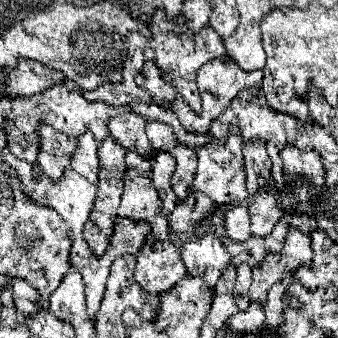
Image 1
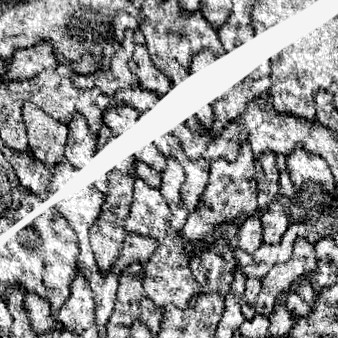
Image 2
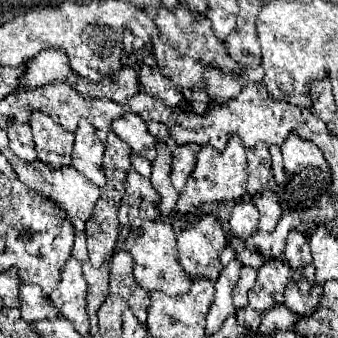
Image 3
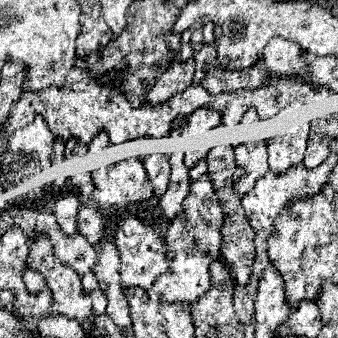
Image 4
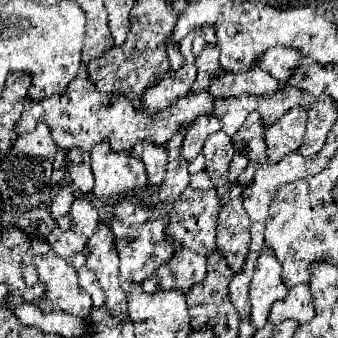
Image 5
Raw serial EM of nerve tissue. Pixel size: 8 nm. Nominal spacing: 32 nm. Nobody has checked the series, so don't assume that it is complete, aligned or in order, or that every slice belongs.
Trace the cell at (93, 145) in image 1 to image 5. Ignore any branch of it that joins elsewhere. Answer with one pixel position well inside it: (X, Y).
(252, 134)

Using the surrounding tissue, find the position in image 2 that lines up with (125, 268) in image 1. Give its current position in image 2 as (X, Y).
(134, 280)

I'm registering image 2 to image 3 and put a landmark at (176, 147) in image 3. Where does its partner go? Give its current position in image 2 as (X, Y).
(186, 161)

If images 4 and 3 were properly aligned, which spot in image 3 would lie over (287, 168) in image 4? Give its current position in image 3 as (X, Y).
(53, 159)

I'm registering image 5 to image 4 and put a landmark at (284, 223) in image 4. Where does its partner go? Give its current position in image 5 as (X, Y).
(280, 211)

